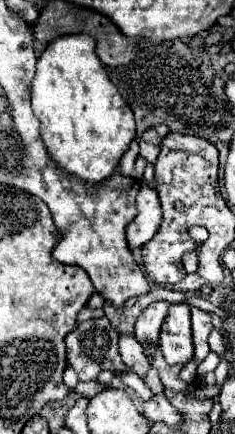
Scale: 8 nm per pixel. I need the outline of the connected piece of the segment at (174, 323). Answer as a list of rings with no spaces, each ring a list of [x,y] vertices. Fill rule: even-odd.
[[[187,304],[169,306],[159,334],[159,348],[169,364],[187,364],[193,358],[191,313]]]

